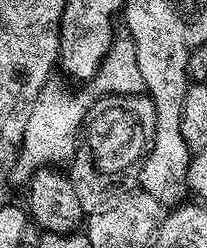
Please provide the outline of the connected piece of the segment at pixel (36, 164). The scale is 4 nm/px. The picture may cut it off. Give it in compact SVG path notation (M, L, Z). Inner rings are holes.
M48 84L39 93L33 112L29 116L29 124L25 128L23 145L21 147L21 162L27 172L44 168L55 168L71 153L76 153L77 139L81 134L83 118L87 114L89 98L85 95L66 94L59 86Z

